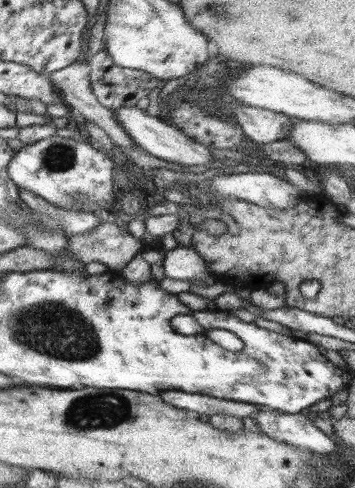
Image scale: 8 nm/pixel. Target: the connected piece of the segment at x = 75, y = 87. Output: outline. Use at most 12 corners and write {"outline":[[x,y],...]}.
{"outline":[[76,62],[48,78],[76,119],[96,122],[118,148],[141,150],[102,106]]}

